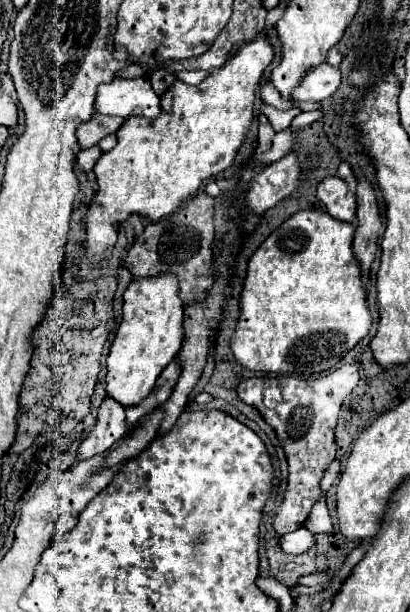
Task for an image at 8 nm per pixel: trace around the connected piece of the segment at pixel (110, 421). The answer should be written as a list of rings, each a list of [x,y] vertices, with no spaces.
[[[106,397],[98,409],[96,425],[90,437],[86,437],[76,451],[76,463],[108,451],[126,433],[128,433],[128,425],[126,425],[124,407],[118,401]]]

